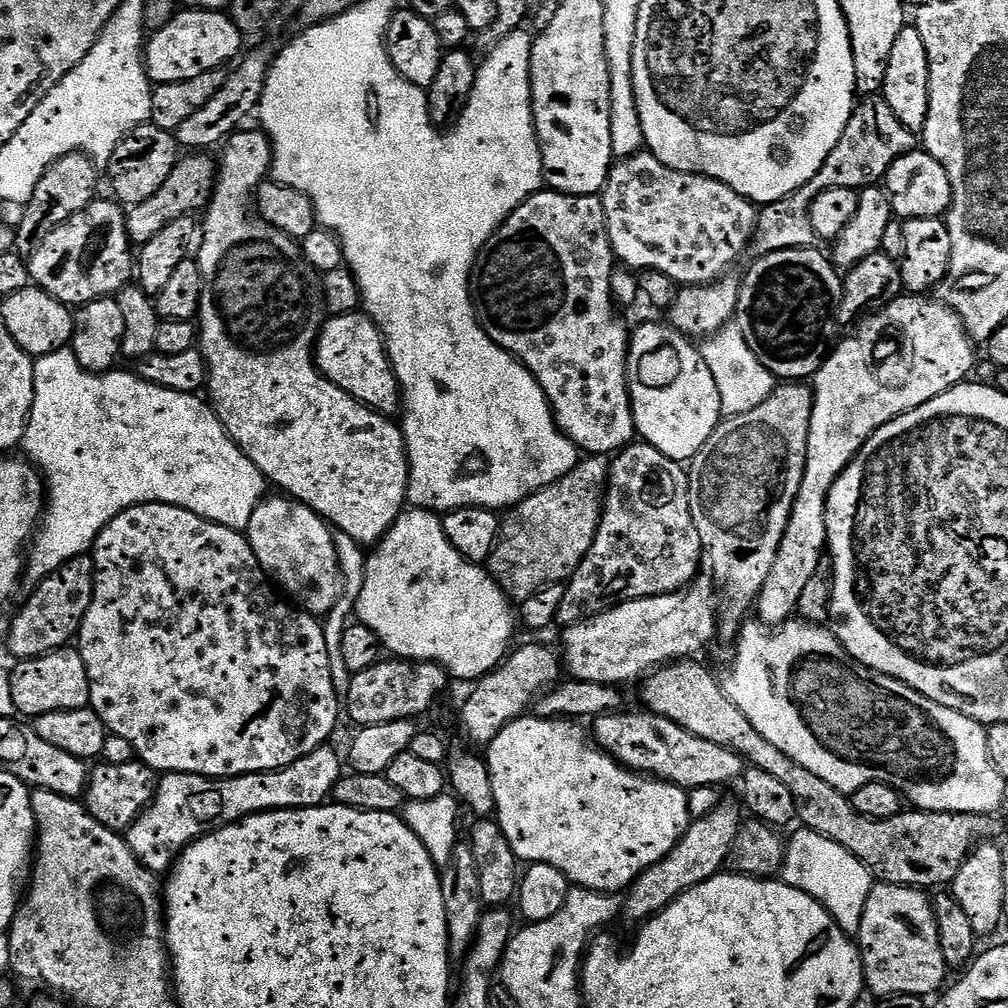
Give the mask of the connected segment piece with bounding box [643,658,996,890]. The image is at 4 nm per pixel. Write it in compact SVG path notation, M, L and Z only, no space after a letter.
M696 658L678 660L655 669L643 681L643 684L645 683L644 704L648 707L645 709L653 716L661 716L682 726L690 734L694 734L706 742L714 742L718 746L744 757L751 767L766 770L766 774L774 774L774 778L778 778L778 782L783 782L786 790L790 790L790 794L794 794L796 820L804 823L801 825L807 831L822 834L822 838L830 838L830 842L838 842L838 846L850 850L850 854L854 854L854 858L858 858L864 863L877 881L885 884L901 884L907 888L921 890L933 890L932 888L938 887L939 884L951 885L952 879L958 874L958 870L966 862L966 858L972 853L972 849L976 847L977 843L988 842L995 837L992 836L996 832L996 824L992 821L993 817L983 812L905 810L899 812L894 818L882 818L881 820L866 818L862 814L858 814L858 810L854 810L851 799L845 793L834 790L834 786L830 786L830 782L822 782L822 778L818 778L818 774L810 774L810 770L806 770L806 766L798 766L798 762L794 762L794 758L782 754L782 750L778 750L778 746L774 746L774 742L766 742L766 738L762 738L762 734L758 734L758 730L754 730L750 718L746 718L746 714L742 714L742 710L738 710L738 706L734 706L732 699L724 693L723 683L719 679L715 680L711 670L703 668L698 661L699 659Z

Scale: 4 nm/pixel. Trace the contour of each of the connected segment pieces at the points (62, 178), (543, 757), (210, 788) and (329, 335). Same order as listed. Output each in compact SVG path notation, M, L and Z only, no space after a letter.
M71 152L58 158L48 167L46 174L38 178L38 186L34 186L34 194L28 203L23 205L20 224L15 225L15 251L27 258L42 246L46 234L50 234L58 226L62 226L73 216L83 210L92 200L97 199L96 172L98 165L82 152Z
M525 714L505 725L486 748L486 752L488 752L486 763L490 770L490 782L494 786L494 802L496 803L494 816L502 834L506 834L506 842L510 842L517 861L524 862L526 860L525 862L529 865L538 862L548 863L550 866L557 867L573 885L589 888L595 892L620 894L631 886L651 864L662 862L662 858L666 858L666 854L670 854L670 850L674 850L674 846L686 834L689 824L693 821L688 809L688 792L676 784L670 784L666 780L649 778L619 764L613 756L609 756L607 752L593 743L589 733L588 736L584 733L584 728L583 723L574 720L567 718L546 720L535 714Z
M325 746L306 754L298 762L273 772L255 772L241 776L203 776L202 774L182 774L181 772L165 772L159 777L156 785L156 797L152 799L148 809L134 821L126 833L130 850L140 860L140 865L153 874L171 873L172 865L180 858L180 853L189 848L202 836L209 836L228 824L245 820L255 812L277 812L283 808L319 808L331 797L334 786L340 781L342 756Z
M357 310L341 316L328 316L320 330L320 337L316 339L314 359L320 373L334 382L334 386L346 390L346 394L354 397L359 404L389 418L401 411L400 383L392 369L384 335L367 312Z

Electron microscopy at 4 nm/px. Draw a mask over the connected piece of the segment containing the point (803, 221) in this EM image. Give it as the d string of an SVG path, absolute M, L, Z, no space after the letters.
M877 94L857 103L852 110L850 122L846 122L846 130L842 130L842 138L834 150L822 162L818 174L810 178L810 182L803 184L796 192L791 192L773 204L765 204L759 209L756 217L756 231L750 245L751 251L757 257L768 252L777 252L787 248L814 248L817 247L818 237L814 226L810 222L810 210L814 198L826 190L835 188L870 188L879 185L888 175L890 166L898 157L906 155L917 147L917 137L890 110L883 95Z

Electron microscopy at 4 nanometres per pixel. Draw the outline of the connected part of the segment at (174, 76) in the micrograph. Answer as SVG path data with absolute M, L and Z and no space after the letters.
M180 10L173 20L162 26L162 30L147 37L144 68L148 71L148 79L153 85L186 82L186 78L206 74L206 70L231 65L241 55L240 40L242 33L237 30L231 15L224 12Z

